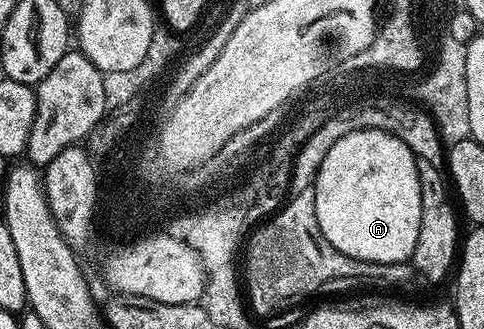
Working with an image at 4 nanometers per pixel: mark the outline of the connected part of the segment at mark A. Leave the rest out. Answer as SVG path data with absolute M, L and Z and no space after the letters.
M366 127L363 131L351 129L331 145L324 157L324 161L320 165L318 176L315 177L312 188L312 209L316 213L316 221L320 225L320 233L324 233L324 237L328 239L335 249L340 253L344 253L346 258L393 265L400 265L402 262L405 264L411 258L413 249L416 247L417 234L420 233L421 227L422 190L418 180L418 160L414 158L412 149L408 149L408 145L404 145L404 141L400 136L395 135L393 130L377 131L374 127Z

